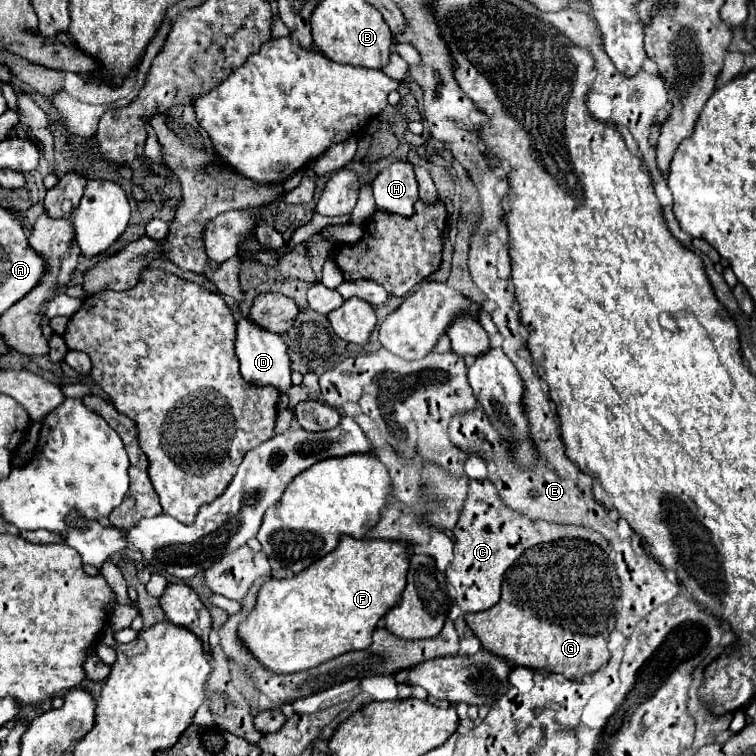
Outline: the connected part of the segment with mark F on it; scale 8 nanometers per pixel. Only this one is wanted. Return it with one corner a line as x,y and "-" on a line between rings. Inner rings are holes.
343,536
341,544
329,552
329,556
323,556
321,560
313,562
309,568
305,568
303,572
295,574
293,578
283,578
285,582
279,582
279,580
269,580
261,586
259,594
257,594
257,600
255,600
255,608
247,614
247,618
241,622
239,630
237,630
237,638
241,640
241,644
255,656
255,660
259,664
263,664
267,670
275,672
275,674
295,674
295,672
303,672
303,670
309,670
309,668
315,668
327,660
333,660
345,652
353,652
353,650
365,650
371,646
371,634
379,622
381,616
387,614
389,608
393,608
399,598
401,598
401,592
405,588
405,582
407,582
407,570
409,570
409,560
407,560
407,554
405,554
407,546
401,544
401,542
385,542
385,540
353,540
349,536

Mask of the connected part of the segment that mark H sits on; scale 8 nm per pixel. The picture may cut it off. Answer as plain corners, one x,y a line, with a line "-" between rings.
397,160
387,166
371,184
377,210
413,216
415,202
419,200
419,182
415,178
415,164

